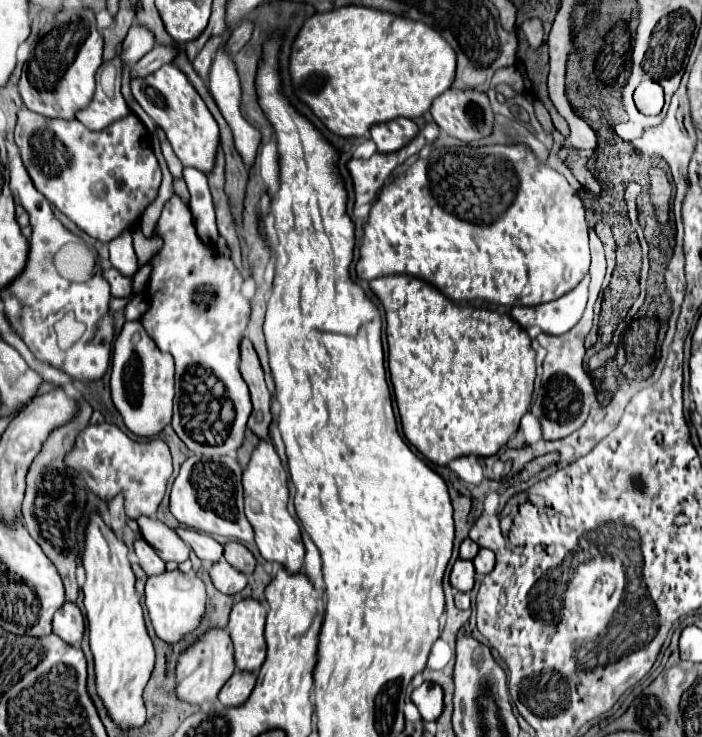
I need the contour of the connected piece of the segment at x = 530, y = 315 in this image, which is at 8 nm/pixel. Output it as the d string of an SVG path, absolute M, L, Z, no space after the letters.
M584 275L584 279L560 299L536 307L514 307L512 317L524 329L536 325L548 335L564 335L578 323L578 319L584 313L588 301L588 285L590 285L590 275Z

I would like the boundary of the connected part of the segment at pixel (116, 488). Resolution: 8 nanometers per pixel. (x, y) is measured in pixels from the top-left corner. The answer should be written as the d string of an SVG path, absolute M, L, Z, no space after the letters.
M110 423L88 425L78 435L74 451L68 453L66 465L74 467L84 477L86 485L96 497L110 501L116 495L124 495L124 509L128 519L138 519L142 515L156 517L156 509L172 475L170 449L162 439L132 441L124 431Z

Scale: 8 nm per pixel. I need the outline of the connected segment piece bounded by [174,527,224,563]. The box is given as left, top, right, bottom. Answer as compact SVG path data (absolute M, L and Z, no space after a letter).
M176 527L174 531L178 533L178 537L182 541L186 541L194 549L194 553L204 563L216 563L222 557L224 549L222 549L222 545L214 537L210 537L206 533L196 533L194 529L182 529L182 527Z

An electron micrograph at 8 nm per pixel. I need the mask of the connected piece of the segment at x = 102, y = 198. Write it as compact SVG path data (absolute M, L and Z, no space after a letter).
M22 107L14 137L34 187L102 243L132 227L158 195L162 171L150 145L150 133L134 113L114 121L108 129L90 131L76 119L48 119Z

